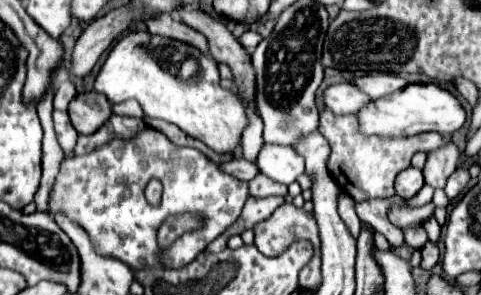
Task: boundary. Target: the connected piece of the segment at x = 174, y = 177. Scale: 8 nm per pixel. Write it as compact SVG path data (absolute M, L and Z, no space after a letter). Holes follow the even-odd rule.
M144 127L130 139L114 137L108 143L100 145L98 149L90 151L88 155L64 159L60 165L60 173L52 185L48 207L50 207L50 215L62 213L68 219L72 219L76 225L80 225L88 233L98 255L114 257L114 259L126 263L128 267L132 267L134 271L142 271L142 269L152 269L158 265L162 265L166 269L180 269L180 267L192 263L196 259L196 255L202 253L212 239L222 235L222 231L228 229L240 217L240 211L242 211L246 199L248 199L248 185L244 181L224 173L216 163L212 163L200 151L196 151L192 147L178 147L178 145L170 143L160 131L156 131L152 127ZM150 179L160 179L164 185L162 201L158 207L152 207L144 197L144 189ZM184 211L206 213L212 221L194 233L184 233L170 247L162 249L158 245L158 237L156 237L160 223L168 215L176 215L176 213L184 213Z

